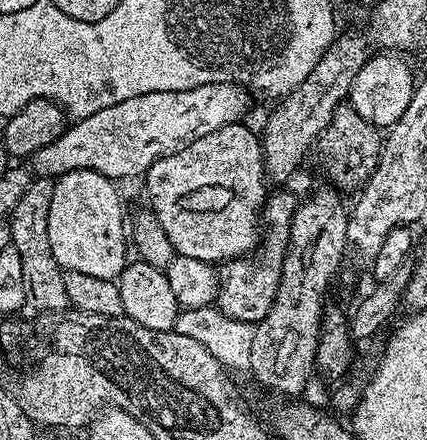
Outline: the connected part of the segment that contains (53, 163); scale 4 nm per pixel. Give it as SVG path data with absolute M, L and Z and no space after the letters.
M215 82L187 90L141 94L135 98L128 98L125 102L98 110L90 117L74 119L66 127L65 132L59 134L59 138L55 138L55 142L47 142L47 146L35 150L31 157L31 171L37 178L58 178L69 171L79 170L97 171L114 182L129 180L132 176L141 178L152 164L159 162L159 158L175 154L191 142L203 138L203 134L211 134L211 130L219 130L228 124L244 121L249 99L250 93L242 85L231 82Z

